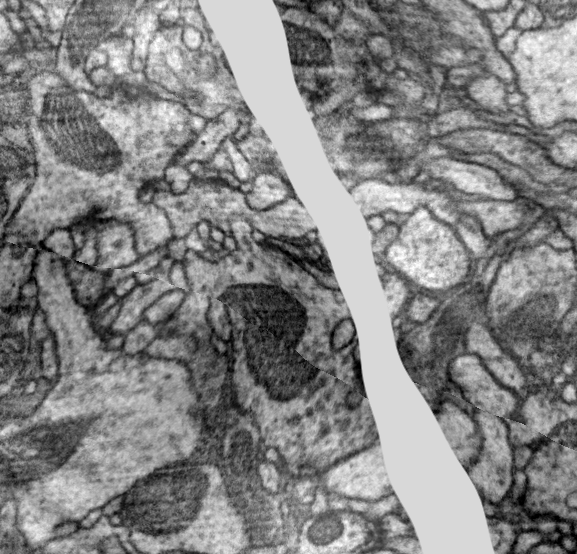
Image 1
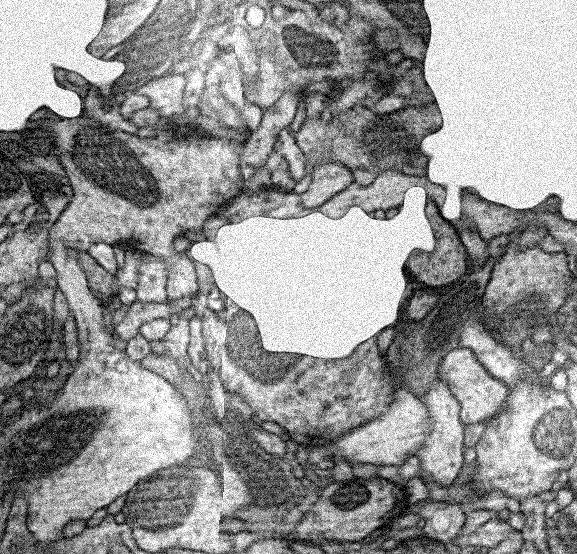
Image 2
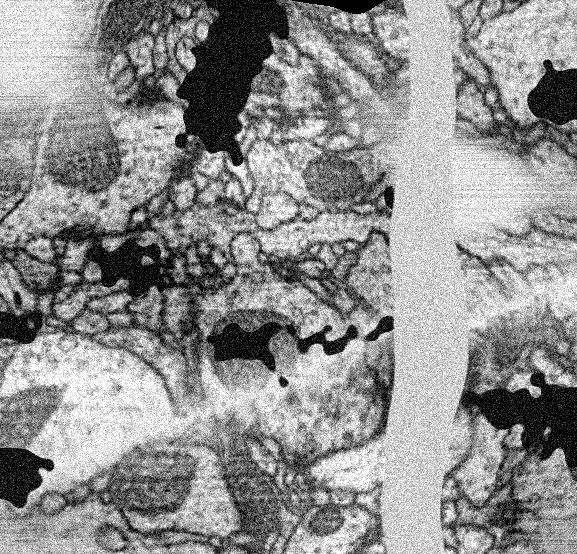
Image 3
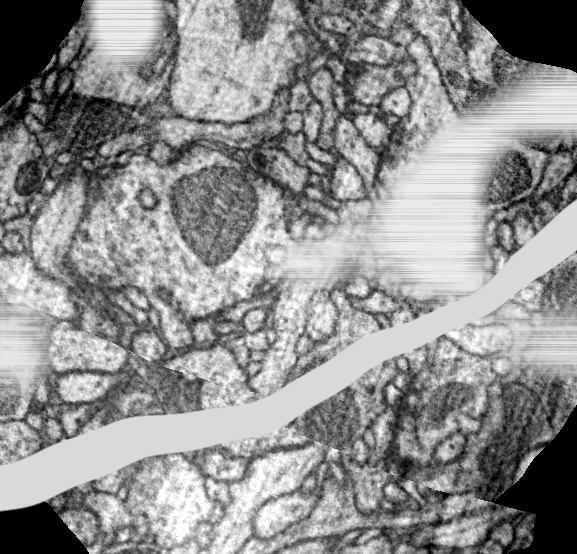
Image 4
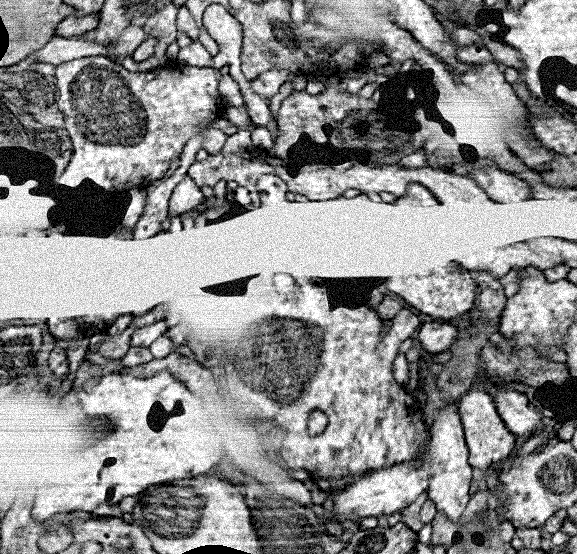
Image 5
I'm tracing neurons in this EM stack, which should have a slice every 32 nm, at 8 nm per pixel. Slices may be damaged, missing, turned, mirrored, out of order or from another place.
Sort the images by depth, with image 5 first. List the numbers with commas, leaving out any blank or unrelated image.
5, 4, 3, 2, 1

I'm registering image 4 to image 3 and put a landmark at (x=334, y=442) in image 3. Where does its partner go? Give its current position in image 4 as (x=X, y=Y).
(x=88, y=220)

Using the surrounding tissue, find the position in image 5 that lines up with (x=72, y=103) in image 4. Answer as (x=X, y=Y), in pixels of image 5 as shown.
(x=275, y=553)

